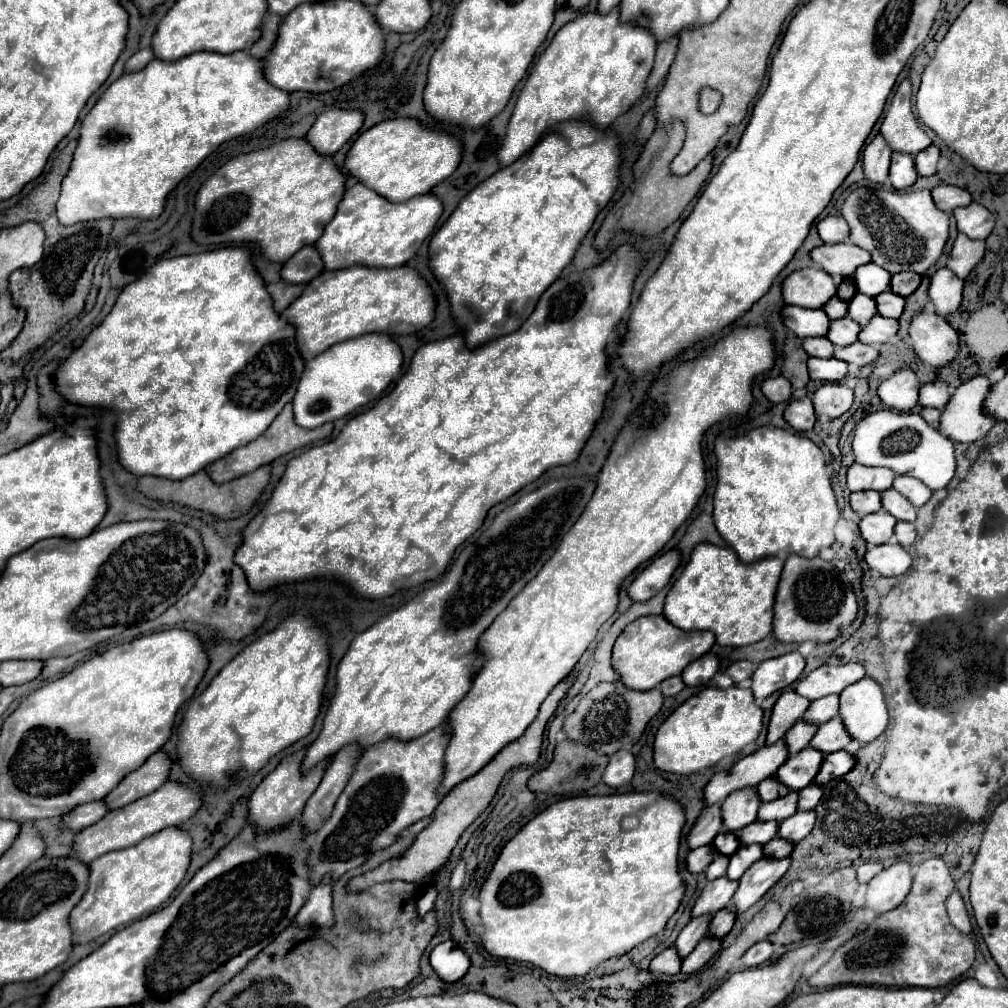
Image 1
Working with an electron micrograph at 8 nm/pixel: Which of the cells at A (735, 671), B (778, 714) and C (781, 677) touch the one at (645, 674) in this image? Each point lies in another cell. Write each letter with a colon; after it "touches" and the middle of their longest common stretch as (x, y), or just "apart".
A: apart
B: apart
C: apart

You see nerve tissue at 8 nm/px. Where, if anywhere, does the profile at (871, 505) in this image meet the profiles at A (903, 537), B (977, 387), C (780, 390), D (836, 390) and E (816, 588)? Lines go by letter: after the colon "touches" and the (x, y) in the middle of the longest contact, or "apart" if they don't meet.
A: apart
B: apart
C: apart
D: apart
E: apart

